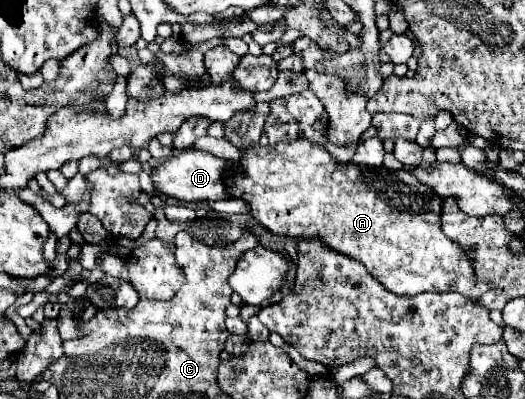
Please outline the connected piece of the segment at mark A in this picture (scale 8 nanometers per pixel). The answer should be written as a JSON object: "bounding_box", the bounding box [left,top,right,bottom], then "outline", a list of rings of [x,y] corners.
{"bounding_box":[227,140,491,298],"outline":[[[297,140],[297,142],[291,142],[291,144],[279,144],[277,148],[273,146],[253,146],[251,150],[245,150],[243,152],[243,158],[239,160],[241,166],[245,166],[245,174],[227,174],[227,184],[229,184],[229,190],[231,195],[235,198],[242,198],[249,202],[251,206],[251,214],[253,218],[263,226],[267,228],[269,232],[277,234],[277,236],[291,236],[291,238],[323,238],[323,242],[327,242],[327,246],[331,246],[333,250],[339,250],[359,262],[365,264],[365,268],[369,270],[369,274],[373,274],[375,278],[379,278],[379,282],[383,282],[383,286],[387,286],[387,290],[391,290],[393,294],[397,296],[415,296],[415,294],[421,294],[421,292],[459,292],[467,298],[479,298],[483,292],[491,290],[489,284],[483,284],[479,280],[475,280],[475,270],[473,270],[473,262],[467,254],[467,250],[463,250],[455,240],[447,238],[441,230],[441,200],[439,196],[423,182],[419,182],[409,170],[401,168],[401,170],[393,170],[393,168],[387,168],[385,164],[379,166],[379,168],[367,168],[359,166],[357,170],[357,178],[353,176],[353,168],[357,168],[353,162],[347,162],[347,164],[339,164],[323,146],[319,144],[313,144],[313,142],[307,142],[307,140]]]}

